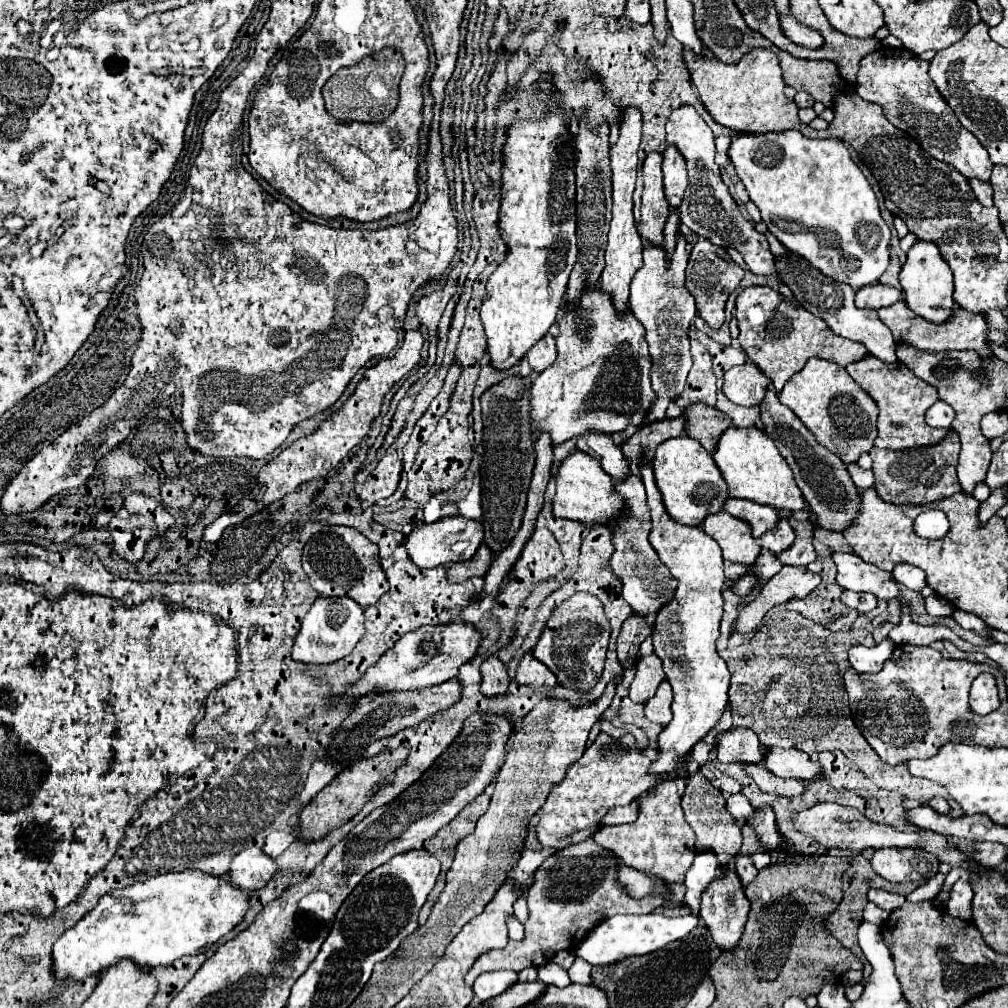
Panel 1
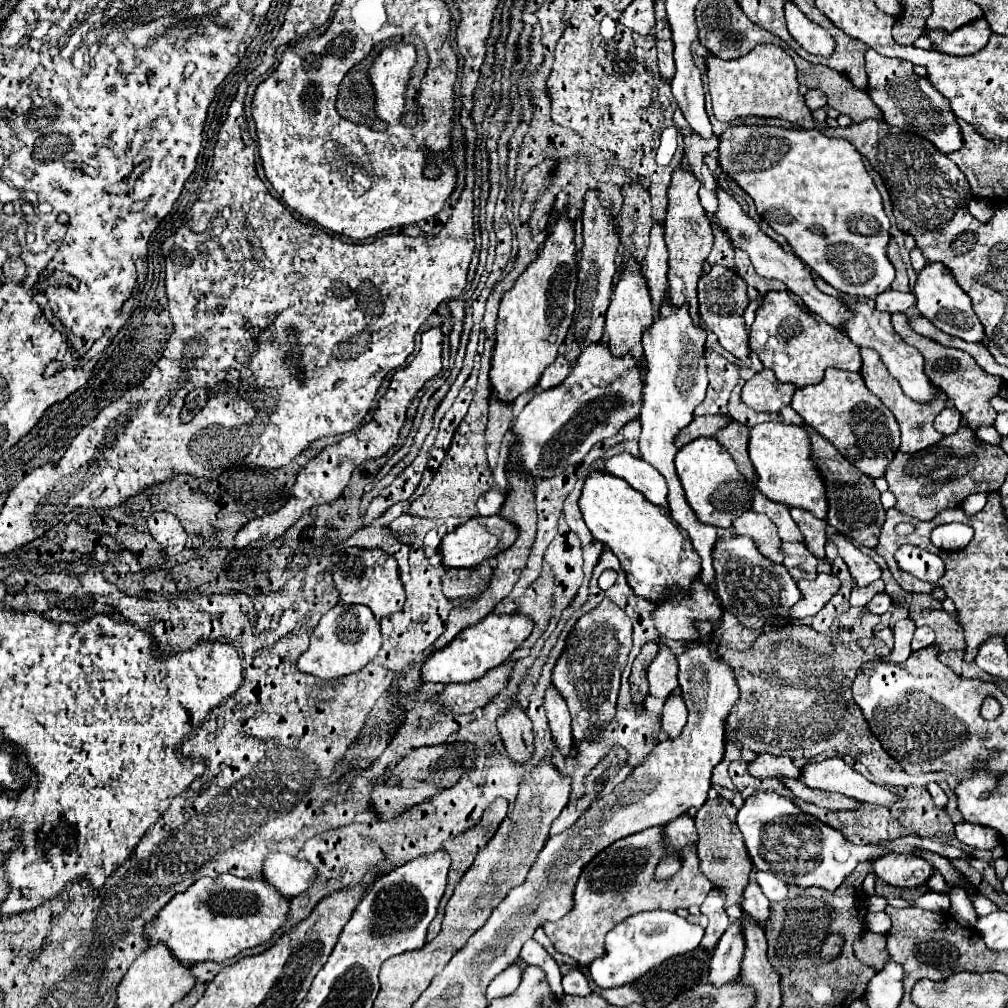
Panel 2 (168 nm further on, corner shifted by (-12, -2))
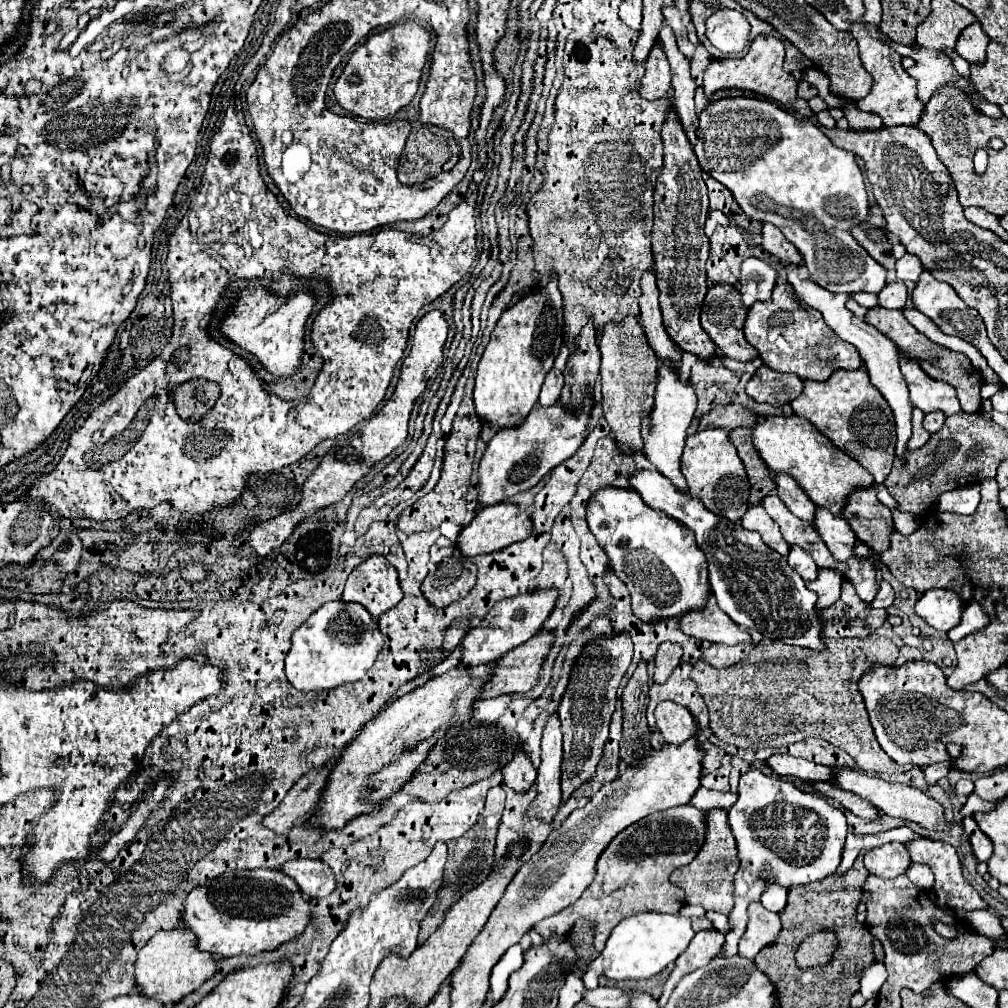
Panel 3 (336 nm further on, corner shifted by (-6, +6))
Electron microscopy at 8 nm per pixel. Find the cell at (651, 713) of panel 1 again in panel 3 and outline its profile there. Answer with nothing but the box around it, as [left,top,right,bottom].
[655,701,697,745]

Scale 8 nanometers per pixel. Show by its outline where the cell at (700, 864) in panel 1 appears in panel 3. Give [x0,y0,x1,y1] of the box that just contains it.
[659,927,723,1007]

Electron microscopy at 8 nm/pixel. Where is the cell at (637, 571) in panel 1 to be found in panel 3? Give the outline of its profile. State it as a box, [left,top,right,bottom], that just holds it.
[677,595,751,645]

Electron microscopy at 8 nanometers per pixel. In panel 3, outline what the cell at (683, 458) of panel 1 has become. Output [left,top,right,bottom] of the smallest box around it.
[681,429,749,521]

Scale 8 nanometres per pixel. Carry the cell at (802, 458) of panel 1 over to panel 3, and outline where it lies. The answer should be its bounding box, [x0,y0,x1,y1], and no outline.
[841,485,893,553]

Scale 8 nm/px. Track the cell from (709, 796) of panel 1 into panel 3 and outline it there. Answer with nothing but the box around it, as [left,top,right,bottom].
[671,809,739,915]

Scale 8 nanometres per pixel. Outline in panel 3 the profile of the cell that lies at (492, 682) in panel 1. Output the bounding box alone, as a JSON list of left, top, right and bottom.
[501,751,537,791]

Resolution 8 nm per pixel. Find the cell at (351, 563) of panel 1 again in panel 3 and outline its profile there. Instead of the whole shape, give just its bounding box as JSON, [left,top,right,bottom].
[343,555,403,619]

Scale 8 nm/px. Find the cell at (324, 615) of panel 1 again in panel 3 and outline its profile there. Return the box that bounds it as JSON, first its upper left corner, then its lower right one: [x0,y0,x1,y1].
[285,601,383,691]

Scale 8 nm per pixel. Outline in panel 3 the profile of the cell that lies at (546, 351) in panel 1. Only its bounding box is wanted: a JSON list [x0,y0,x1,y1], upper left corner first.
[539,367,563,407]

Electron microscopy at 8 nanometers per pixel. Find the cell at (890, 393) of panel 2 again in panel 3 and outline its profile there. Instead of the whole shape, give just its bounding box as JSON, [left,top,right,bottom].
[907,407,929,449]

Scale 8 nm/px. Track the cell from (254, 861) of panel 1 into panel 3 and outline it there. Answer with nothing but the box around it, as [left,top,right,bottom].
[281,859,335,897]

